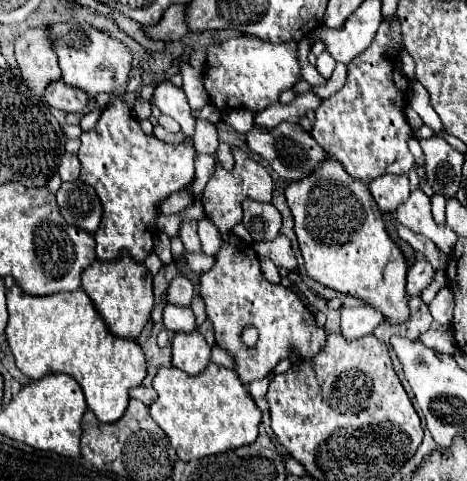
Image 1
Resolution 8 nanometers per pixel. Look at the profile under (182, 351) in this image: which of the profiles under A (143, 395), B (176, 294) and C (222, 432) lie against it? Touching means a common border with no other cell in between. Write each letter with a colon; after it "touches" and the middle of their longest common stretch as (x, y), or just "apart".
A: apart
B: apart
C: touches (188, 372)

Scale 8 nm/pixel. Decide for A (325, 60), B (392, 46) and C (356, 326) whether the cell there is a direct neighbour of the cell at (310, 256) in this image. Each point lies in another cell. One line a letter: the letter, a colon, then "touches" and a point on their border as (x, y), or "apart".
A: apart
B: touches (345, 170)
C: touches (376, 309)

